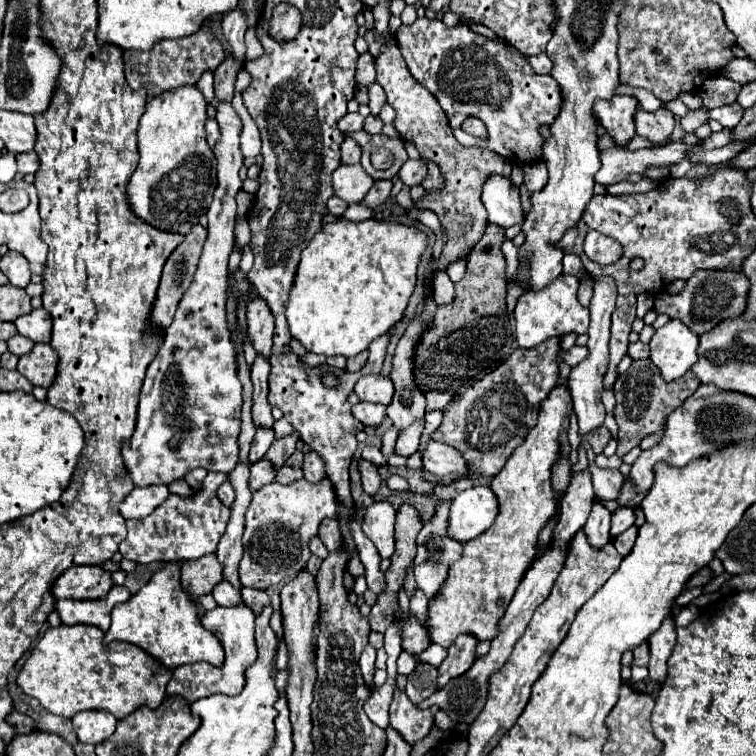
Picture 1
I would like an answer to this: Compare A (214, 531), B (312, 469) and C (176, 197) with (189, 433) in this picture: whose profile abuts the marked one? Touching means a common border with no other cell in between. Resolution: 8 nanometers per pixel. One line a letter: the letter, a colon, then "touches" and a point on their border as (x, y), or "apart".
A: touches (218, 471)
B: apart
C: touches (216, 178)

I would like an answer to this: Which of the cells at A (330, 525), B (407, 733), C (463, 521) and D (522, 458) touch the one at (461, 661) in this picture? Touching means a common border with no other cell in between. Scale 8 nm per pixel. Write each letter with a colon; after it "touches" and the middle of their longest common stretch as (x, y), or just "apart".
A: apart
B: apart
C: apart
D: touches (461, 634)

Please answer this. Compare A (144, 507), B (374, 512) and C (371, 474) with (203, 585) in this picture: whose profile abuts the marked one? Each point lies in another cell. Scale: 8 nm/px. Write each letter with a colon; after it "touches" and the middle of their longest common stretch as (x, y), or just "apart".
A: apart
B: apart
C: apart

